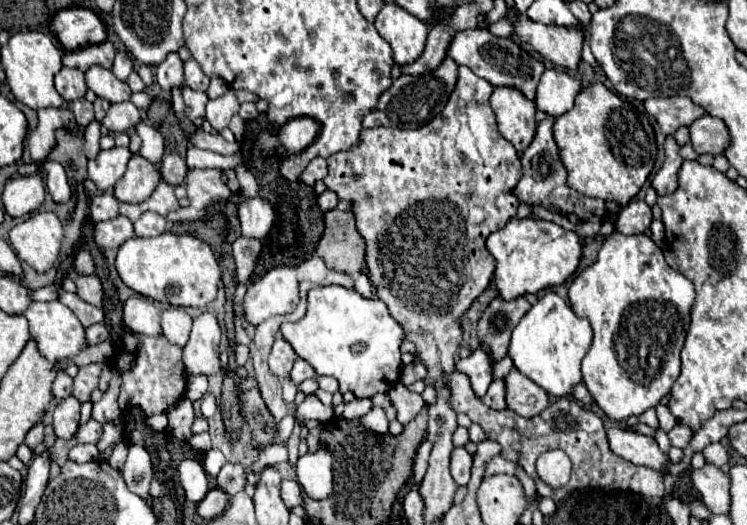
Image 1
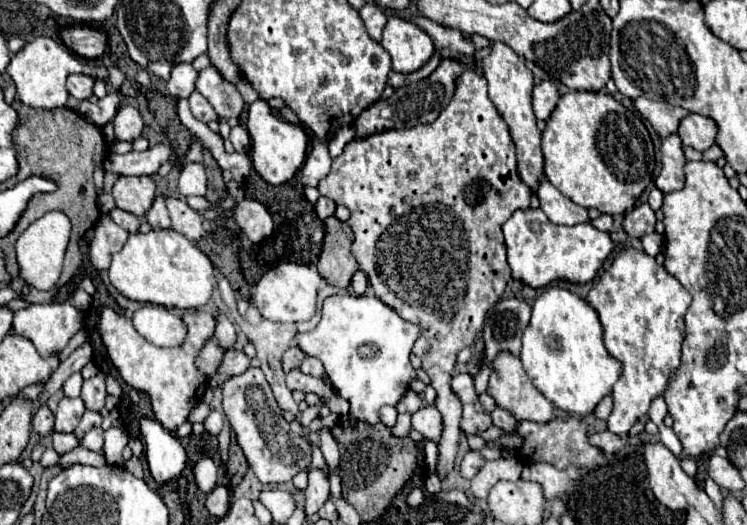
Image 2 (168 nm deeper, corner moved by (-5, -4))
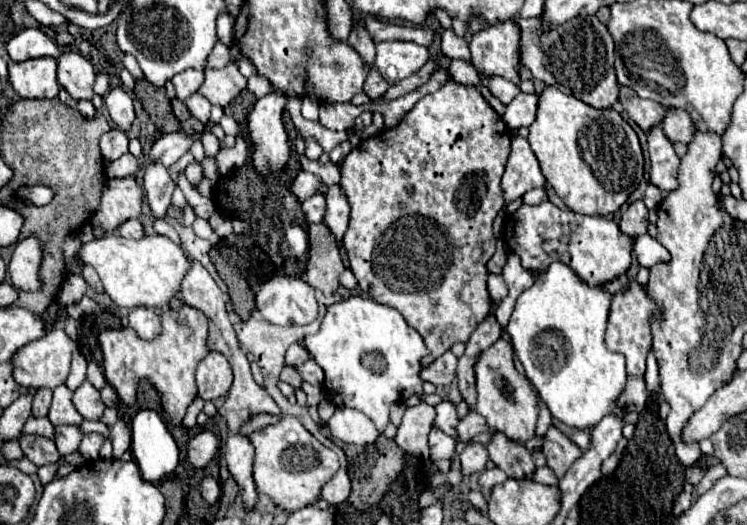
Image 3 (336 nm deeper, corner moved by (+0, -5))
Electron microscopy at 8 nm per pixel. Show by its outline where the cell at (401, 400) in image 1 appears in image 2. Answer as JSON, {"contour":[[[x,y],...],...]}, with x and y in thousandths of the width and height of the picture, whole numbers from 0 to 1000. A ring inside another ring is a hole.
{"contour":[[[572,771],[572,775],[566,775],[550,790],[550,813],[558,817],[569,836],[577,836],[585,844],[590,813],[593,813],[590,790],[580,771]]]}

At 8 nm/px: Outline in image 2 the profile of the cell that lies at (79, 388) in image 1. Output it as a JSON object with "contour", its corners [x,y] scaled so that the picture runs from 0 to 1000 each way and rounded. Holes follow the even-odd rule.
{"contour":[[[133,710],[133,714],[124,714],[122,722],[116,722],[111,730],[111,745],[108,745],[108,760],[114,764],[114,775],[122,779],[122,783],[135,783],[138,771],[141,771],[141,756],[143,756],[143,745],[141,745],[141,714]]]}

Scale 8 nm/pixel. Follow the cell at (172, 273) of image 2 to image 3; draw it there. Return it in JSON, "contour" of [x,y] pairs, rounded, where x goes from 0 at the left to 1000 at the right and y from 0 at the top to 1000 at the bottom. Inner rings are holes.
{"contour":[[[161,446],[134,450],[110,465],[102,480],[102,491],[110,507],[123,507],[150,575],[169,587],[228,579],[228,571],[236,568],[252,507],[252,488],[246,476],[222,450],[193,450],[187,457],[171,457]]]}

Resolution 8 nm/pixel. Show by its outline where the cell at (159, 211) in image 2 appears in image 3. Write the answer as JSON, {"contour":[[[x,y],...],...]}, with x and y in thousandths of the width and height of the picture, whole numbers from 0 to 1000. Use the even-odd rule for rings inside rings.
{"contour":[[[201,309],[193,324],[193,362],[203,396],[203,408],[209,415],[220,415],[225,392],[228,392],[228,377],[233,366],[236,350],[225,328],[222,316],[217,316],[214,309]]]}

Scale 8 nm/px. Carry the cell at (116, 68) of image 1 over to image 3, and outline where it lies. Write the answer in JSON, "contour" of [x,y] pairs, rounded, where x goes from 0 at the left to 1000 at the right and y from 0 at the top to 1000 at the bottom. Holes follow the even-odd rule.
{"contour":[[[153,168],[139,183],[139,202],[145,206],[145,217],[153,232],[153,244],[161,251],[171,251],[174,236],[179,229],[177,187],[163,168]]]}

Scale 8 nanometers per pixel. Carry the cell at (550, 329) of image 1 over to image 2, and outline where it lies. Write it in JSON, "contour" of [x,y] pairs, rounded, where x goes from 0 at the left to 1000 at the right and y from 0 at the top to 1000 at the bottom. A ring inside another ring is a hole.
{"contour":[[[732,547],[716,570],[695,684],[714,733],[743,775],[775,794],[791,787],[831,718],[829,688],[815,680],[807,657],[807,630],[797,589],[775,562],[751,547]]]}

